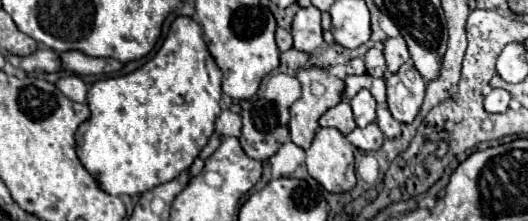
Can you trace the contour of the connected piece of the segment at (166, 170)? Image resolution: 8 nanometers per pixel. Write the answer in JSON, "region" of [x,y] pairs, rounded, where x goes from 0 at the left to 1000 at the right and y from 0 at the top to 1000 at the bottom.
{"region":[[[333,77],[330,104],[322,113],[322,140],[318,140],[307,213],[299,222],[299,240],[280,285],[273,285],[265,312],[258,312],[258,321],[250,321],[242,339],[189,357],[189,367],[174,376],[174,394],[167,403],[167,448],[163,457],[167,457],[167,484],[170,484],[170,529],[144,593],[144,692],[148,692],[152,738],[182,810],[189,855],[197,855],[208,882],[246,882],[246,891],[250,882],[269,882],[269,873],[292,855],[295,837],[326,819],[330,801],[337,801],[345,774],[352,774],[367,738],[367,719],[375,710],[379,674],[394,647],[394,629],[405,602],[405,548],[417,520],[417,439],[420,439],[417,367],[420,367],[420,321],[409,294],[405,258],[394,240],[394,213],[386,195],[386,158],[383,158],[383,122],[364,77]]]}

